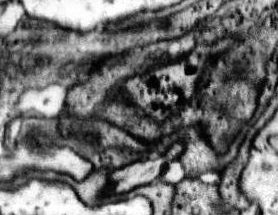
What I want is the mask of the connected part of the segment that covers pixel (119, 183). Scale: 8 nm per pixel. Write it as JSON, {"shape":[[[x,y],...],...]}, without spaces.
{"shape":[[[176,140],[166,154],[162,154],[162,158],[158,160],[136,160],[132,164],[126,164],[122,168],[116,168],[110,176],[110,184],[112,184],[112,190],[116,194],[124,194],[124,192],[130,192],[138,186],[144,186],[148,182],[154,182],[162,176],[164,168],[168,162],[180,158],[180,154],[184,152],[184,140]]]}

